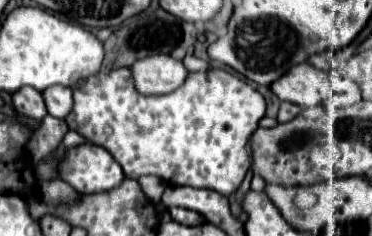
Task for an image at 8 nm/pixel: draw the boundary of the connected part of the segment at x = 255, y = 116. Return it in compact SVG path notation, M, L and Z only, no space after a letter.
M118 68L108 74L100 72L96 76L90 76L86 84L74 90L74 108L66 116L66 124L70 130L84 136L88 142L106 148L122 166L126 178L158 176L170 186L210 188L224 196L230 196L234 190L238 190L250 168L248 138L258 128L258 122L264 112L264 96L248 82L220 68L190 72L178 90L164 96L138 94L130 70Z

